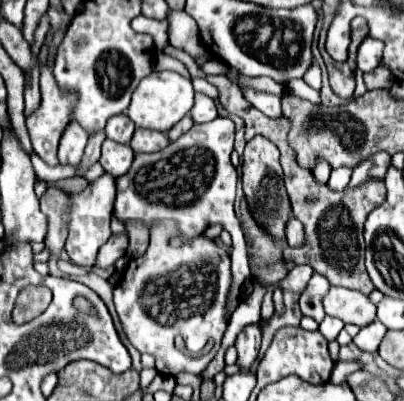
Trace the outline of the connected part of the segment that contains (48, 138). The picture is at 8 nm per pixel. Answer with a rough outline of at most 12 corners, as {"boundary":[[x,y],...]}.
{"boundary":[[40,72],[42,104],[26,126],[34,152],[56,166],[58,140],[72,122],[72,94]]}

